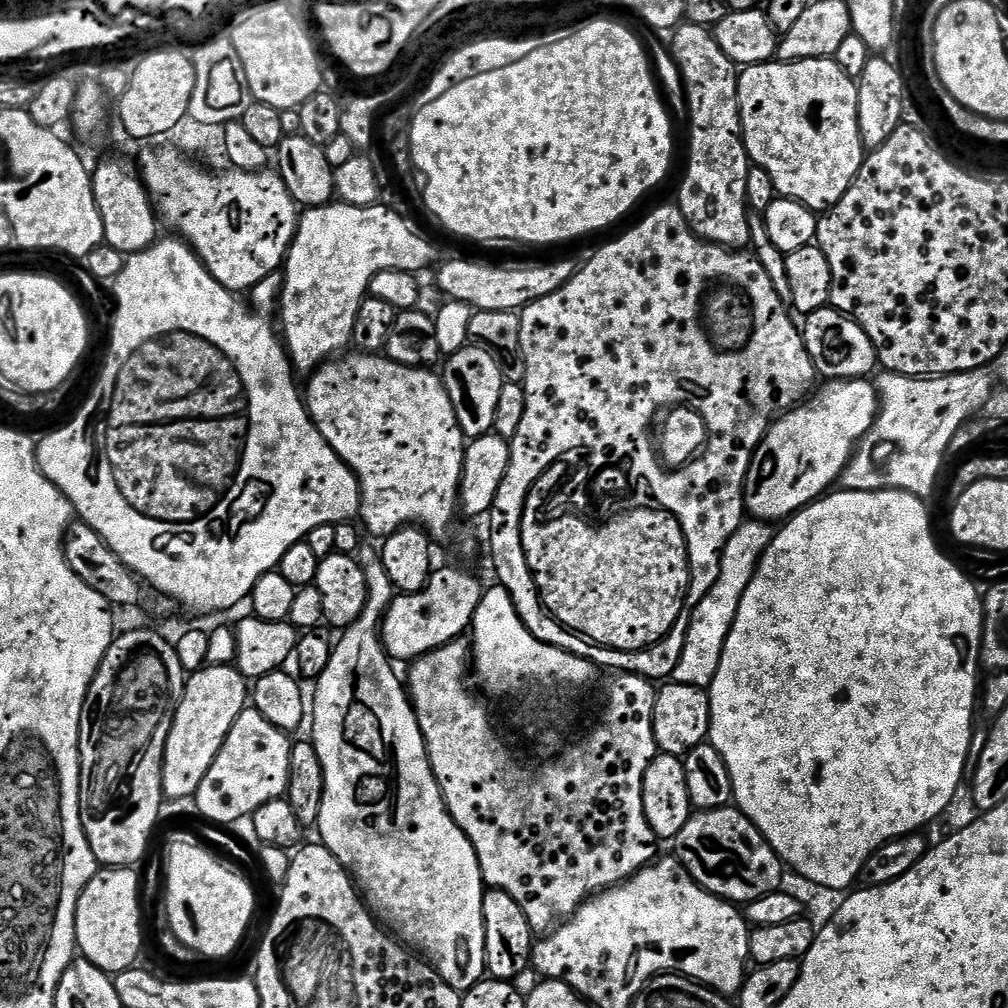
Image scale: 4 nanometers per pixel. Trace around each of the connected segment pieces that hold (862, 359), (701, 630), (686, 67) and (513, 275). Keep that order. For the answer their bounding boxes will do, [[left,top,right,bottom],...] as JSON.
[[803,306,877,380],[671,518,774,690],[671,22,752,249],[434,260,578,312]]

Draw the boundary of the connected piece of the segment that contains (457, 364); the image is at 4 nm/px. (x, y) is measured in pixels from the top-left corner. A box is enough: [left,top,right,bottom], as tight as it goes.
[442,346,506,437]

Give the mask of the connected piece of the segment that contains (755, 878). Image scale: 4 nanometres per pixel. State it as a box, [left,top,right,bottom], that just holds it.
[674,806,786,906]

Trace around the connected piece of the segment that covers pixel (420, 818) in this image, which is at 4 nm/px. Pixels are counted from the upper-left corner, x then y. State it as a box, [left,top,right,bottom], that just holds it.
[310,562,486,994]

